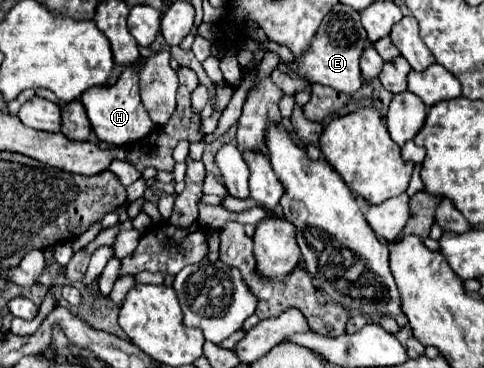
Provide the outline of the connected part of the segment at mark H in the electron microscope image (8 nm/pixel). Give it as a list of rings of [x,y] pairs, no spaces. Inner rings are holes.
[[[124,69],[118,77],[118,81],[110,87],[90,87],[88,91],[84,91],[84,95],[80,97],[80,101],[86,107],[88,119],[92,123],[94,133],[98,135],[98,139],[108,141],[112,145],[128,145],[134,141],[140,141],[144,135],[152,133],[152,129],[156,127],[146,109],[142,107],[140,101],[140,91],[138,91],[138,77],[132,69]]]

